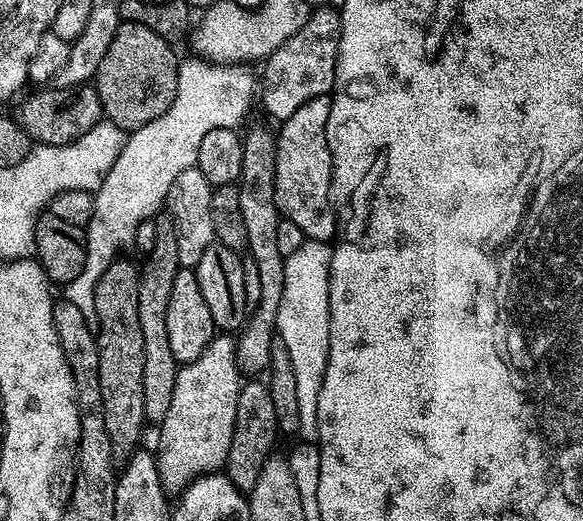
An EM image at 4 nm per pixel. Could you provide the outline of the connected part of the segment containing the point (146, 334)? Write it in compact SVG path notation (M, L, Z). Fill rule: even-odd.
M159 216L154 219L157 228L157 240L153 244L153 252L149 252L141 262L139 283L137 284L137 320L141 320L141 340L145 340L145 372L143 383L145 384L145 419L148 425L143 431L141 446L144 451L155 452L159 448L158 424L165 420L165 412L169 412L169 400L173 400L173 388L177 384L177 372L181 363L173 356L173 348L169 348L169 332L165 328L165 312L169 312L169 296L173 293L173 279L179 271L179 257L177 256L177 236L179 231L172 219L167 216Z

